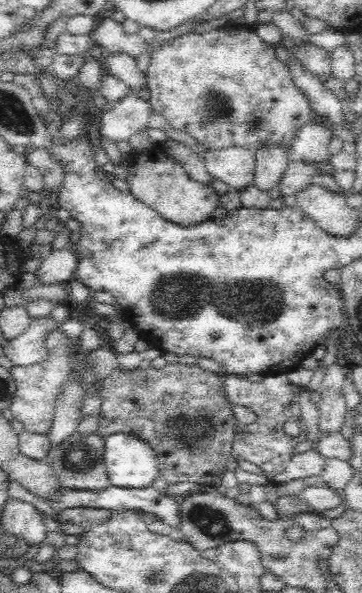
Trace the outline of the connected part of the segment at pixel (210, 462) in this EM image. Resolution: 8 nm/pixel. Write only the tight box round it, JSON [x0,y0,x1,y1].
[95,362,238,487]

